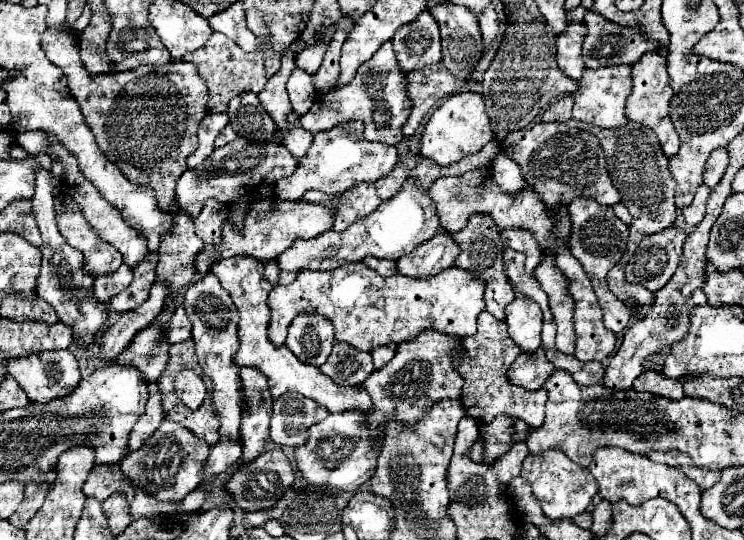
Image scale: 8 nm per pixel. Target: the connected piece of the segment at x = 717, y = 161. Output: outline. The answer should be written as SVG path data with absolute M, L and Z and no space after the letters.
M715 148L707 160L707 166L705 166L705 184L709 188L715 188L721 180L721 176L725 174L725 168L727 168L727 150L725 148Z

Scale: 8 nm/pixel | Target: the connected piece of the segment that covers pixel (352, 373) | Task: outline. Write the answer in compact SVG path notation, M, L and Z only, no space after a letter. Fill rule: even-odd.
M335 344L329 360L319 368L335 384L359 386L375 370L369 352L357 352L349 344Z

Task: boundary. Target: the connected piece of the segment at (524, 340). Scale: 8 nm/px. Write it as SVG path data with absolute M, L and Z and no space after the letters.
M517 296L507 304L505 322L509 326L509 336L523 352L533 352L541 344L543 312L531 298Z

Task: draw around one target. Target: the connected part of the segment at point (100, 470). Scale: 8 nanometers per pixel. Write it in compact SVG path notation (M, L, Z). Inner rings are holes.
M117 464L113 466L95 466L85 484L83 484L83 494L87 498L97 498L97 500L105 500L109 498L113 492L125 492L127 500L133 500L133 488L123 480L123 472L119 470Z

